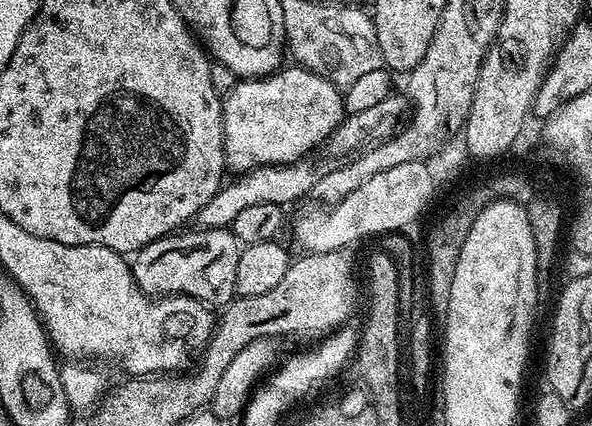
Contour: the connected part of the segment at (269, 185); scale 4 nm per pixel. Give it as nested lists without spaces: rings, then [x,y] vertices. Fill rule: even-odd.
[[[392,93],[367,111],[348,114],[337,126],[336,131],[324,138],[321,144],[305,157],[286,165],[264,165],[252,169],[249,173],[234,176],[232,178],[234,181],[230,185],[229,182],[222,184],[217,194],[197,212],[196,224],[202,229],[229,229],[233,220],[246,207],[255,207],[255,203],[275,203],[289,207],[292,201],[307,196],[312,189],[316,190],[321,182],[327,179],[327,175],[331,175],[331,171],[343,168],[354,157],[371,151],[397,136],[406,113],[406,98],[402,94],[399,96],[399,93]]]

